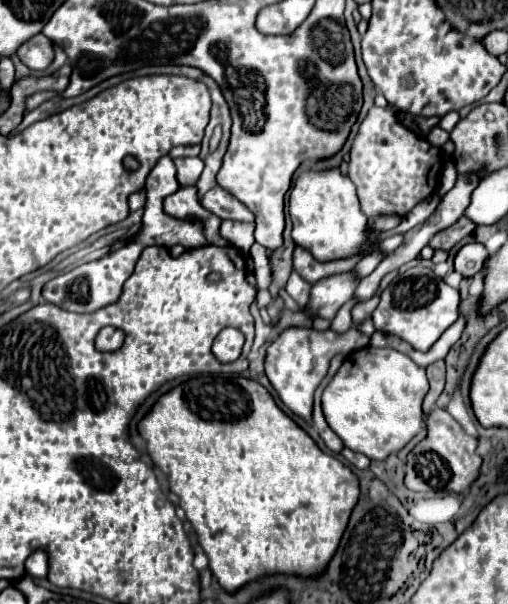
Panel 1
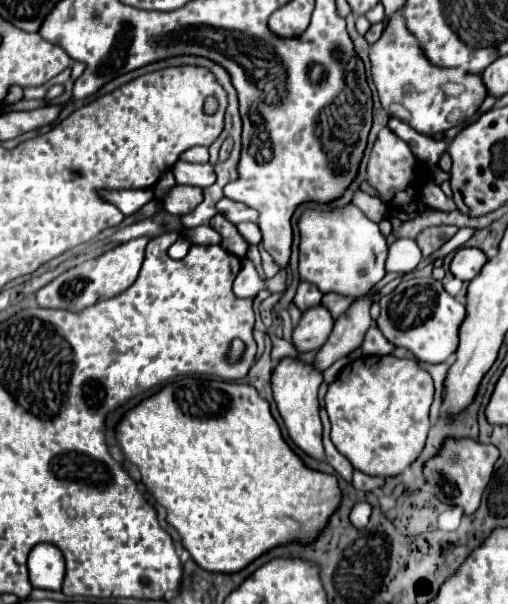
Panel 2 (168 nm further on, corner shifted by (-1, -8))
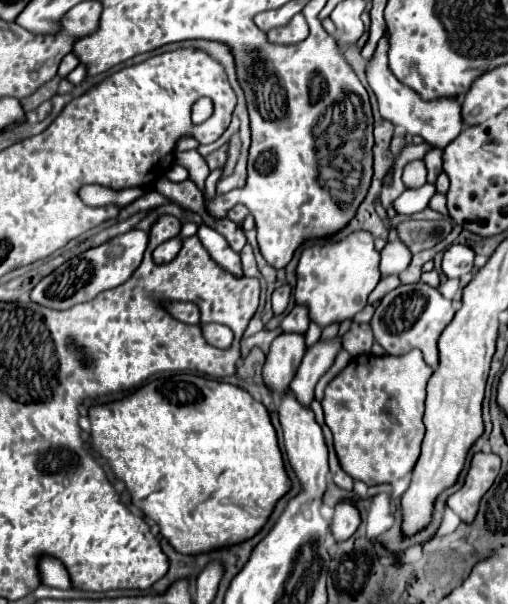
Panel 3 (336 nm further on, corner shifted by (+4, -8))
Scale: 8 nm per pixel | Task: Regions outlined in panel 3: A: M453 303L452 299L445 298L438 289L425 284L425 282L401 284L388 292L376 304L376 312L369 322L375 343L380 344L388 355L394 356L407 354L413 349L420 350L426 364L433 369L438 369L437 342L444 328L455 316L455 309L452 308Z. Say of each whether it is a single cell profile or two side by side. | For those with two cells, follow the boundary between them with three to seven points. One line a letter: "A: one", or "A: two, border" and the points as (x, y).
A: one

